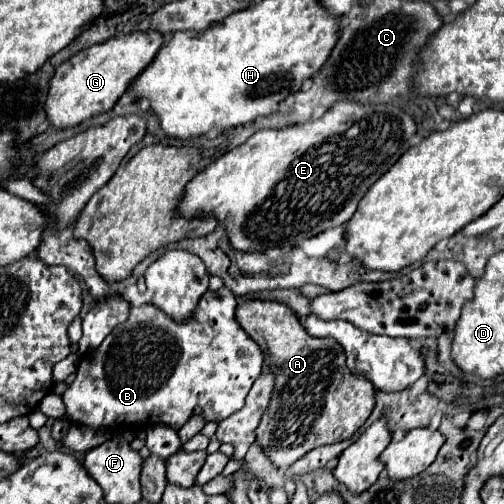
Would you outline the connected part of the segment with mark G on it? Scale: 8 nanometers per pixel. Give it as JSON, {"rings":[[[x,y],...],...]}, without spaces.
{"rings":[[[160,32],[120,34],[102,44],[84,48],[70,60],[60,64],[56,68],[48,100],[44,104],[50,126],[68,128],[96,114],[108,112],[118,102],[118,98],[130,88],[130,84],[138,78],[138,74],[146,68],[146,64],[154,60],[162,44],[164,36],[160,36]]]}

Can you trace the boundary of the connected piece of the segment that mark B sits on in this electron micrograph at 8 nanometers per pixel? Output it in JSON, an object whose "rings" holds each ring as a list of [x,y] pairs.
{"rings":[[[218,288],[216,292],[208,290],[198,306],[196,316],[178,324],[152,304],[132,306],[130,318],[116,326],[114,332],[90,354],[86,354],[80,364],[72,384],[62,394],[62,400],[68,410],[68,418],[76,424],[90,428],[112,428],[120,430],[128,424],[128,428],[136,422],[144,422],[146,426],[166,424],[174,430],[192,416],[196,408],[202,410],[206,420],[220,422],[240,410],[244,406],[244,398],[252,388],[254,380],[260,376],[264,356],[258,344],[240,328],[234,318],[236,296],[228,292],[228,288]]]}

